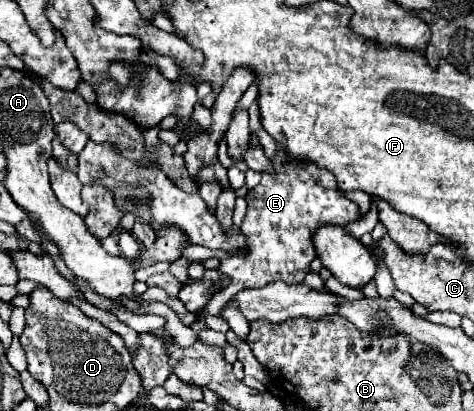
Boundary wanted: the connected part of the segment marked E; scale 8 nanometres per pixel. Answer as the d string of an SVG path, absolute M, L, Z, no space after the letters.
M277 144L277 156L273 158L273 166L277 170L277 176L271 176L269 172L263 172L263 178L259 186L249 190L245 194L247 200L247 214L243 220L243 234L247 236L249 254L245 258L241 256L229 256L221 260L219 270L229 274L233 278L231 286L223 288L209 301L204 311L208 315L218 315L221 308L239 290L245 288L263 288L269 282L283 280L287 284L299 284L303 282L305 274L309 272L311 260L317 256L315 246L311 240L311 232L315 226L321 224L351 224L361 218L359 206L337 192L335 176L331 176L327 170L319 170L315 164L307 162L305 168L295 166L293 158L287 158L283 152L283 144Z

